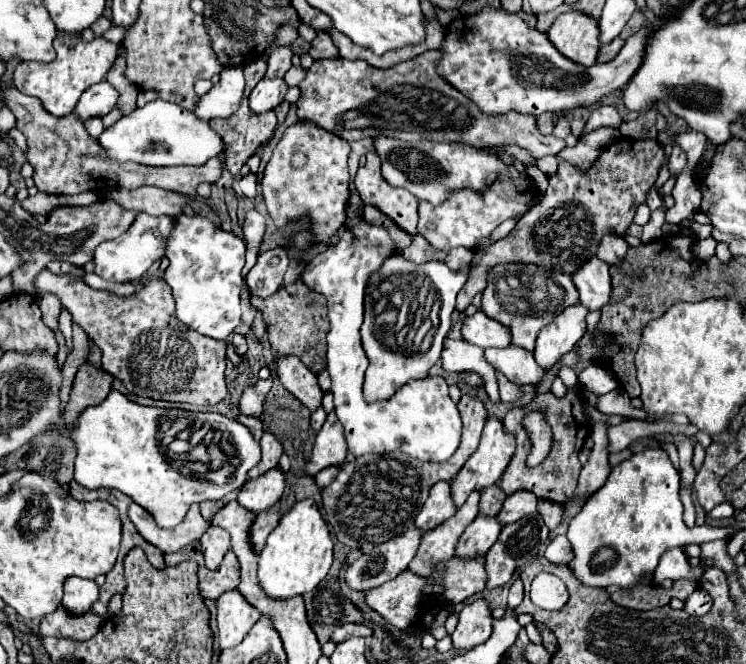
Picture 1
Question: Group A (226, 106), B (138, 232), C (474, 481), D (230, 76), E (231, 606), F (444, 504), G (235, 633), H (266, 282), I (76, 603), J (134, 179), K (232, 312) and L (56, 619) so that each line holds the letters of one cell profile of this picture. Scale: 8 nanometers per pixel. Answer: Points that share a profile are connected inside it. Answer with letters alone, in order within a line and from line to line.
A D
B
C
E G
F
H
I
J
K
L

